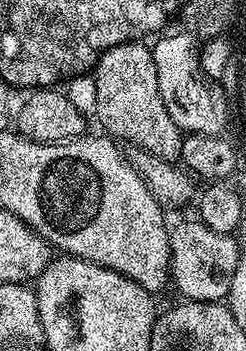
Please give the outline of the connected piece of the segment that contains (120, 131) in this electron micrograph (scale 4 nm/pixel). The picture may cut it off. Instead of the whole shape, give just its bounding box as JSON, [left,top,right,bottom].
[94,42,184,160]

